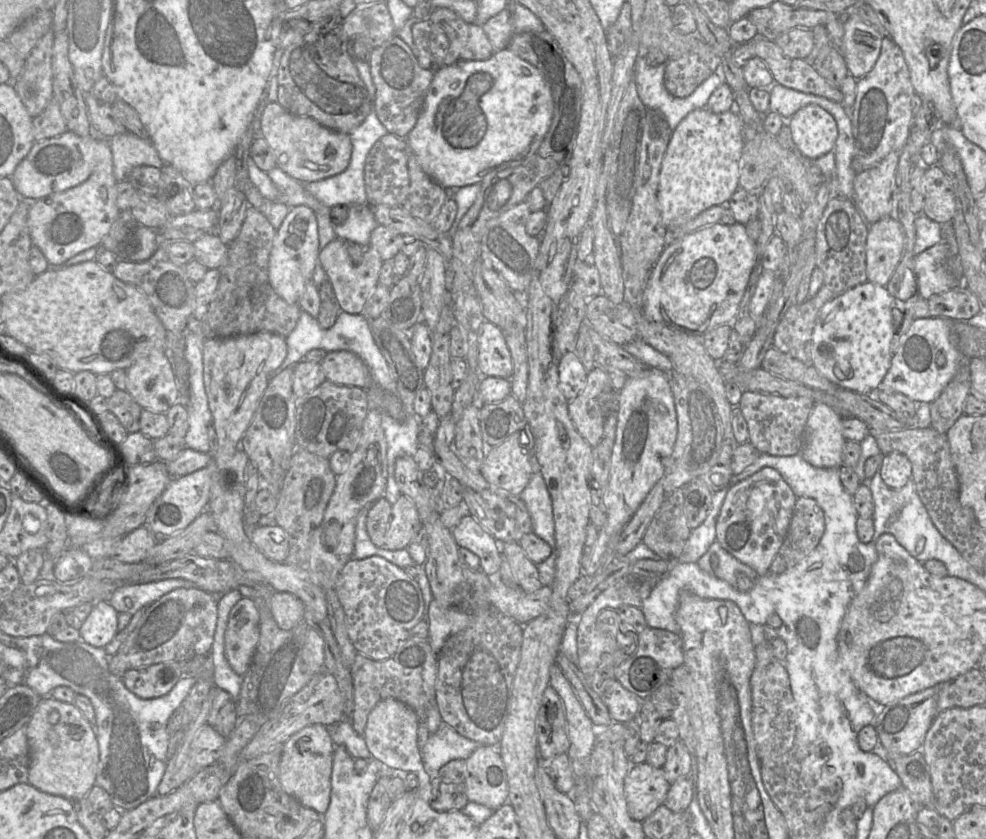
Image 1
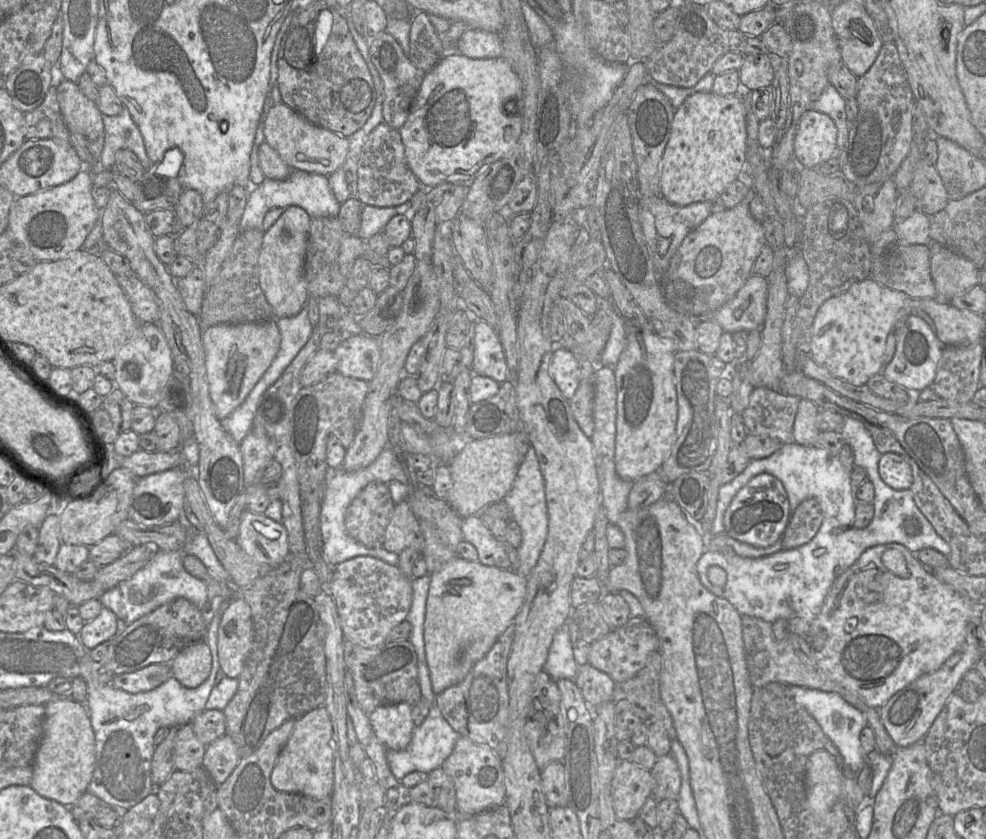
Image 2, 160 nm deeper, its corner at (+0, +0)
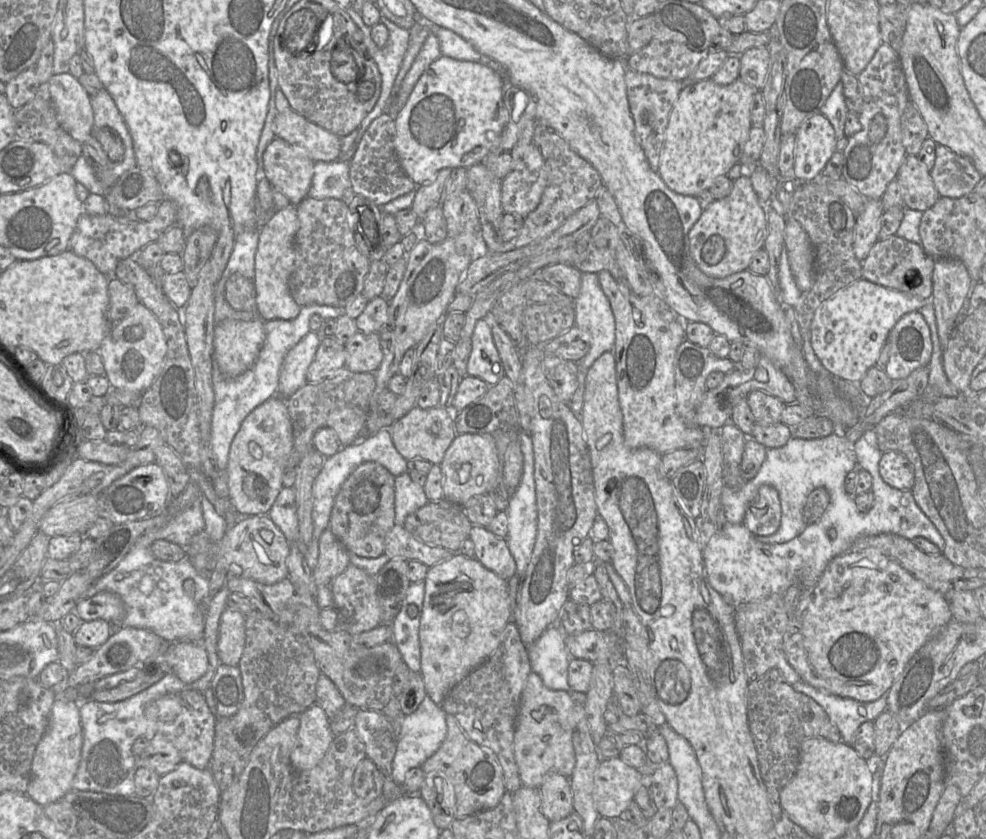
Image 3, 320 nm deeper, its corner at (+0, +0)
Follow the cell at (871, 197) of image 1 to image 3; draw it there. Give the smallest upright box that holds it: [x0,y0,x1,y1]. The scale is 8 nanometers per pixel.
[853,199,884,262]

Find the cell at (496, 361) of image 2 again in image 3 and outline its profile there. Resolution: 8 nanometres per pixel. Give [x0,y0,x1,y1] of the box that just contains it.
[467,319,505,386]

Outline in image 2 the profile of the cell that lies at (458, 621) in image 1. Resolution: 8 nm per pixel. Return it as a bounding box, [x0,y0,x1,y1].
[424,555,526,695]

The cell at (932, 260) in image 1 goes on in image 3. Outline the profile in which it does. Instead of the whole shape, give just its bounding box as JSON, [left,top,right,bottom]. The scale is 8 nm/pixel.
[862,234,935,301]

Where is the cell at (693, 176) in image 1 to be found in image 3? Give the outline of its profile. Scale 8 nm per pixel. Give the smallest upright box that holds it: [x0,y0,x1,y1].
[657,78,759,196]

